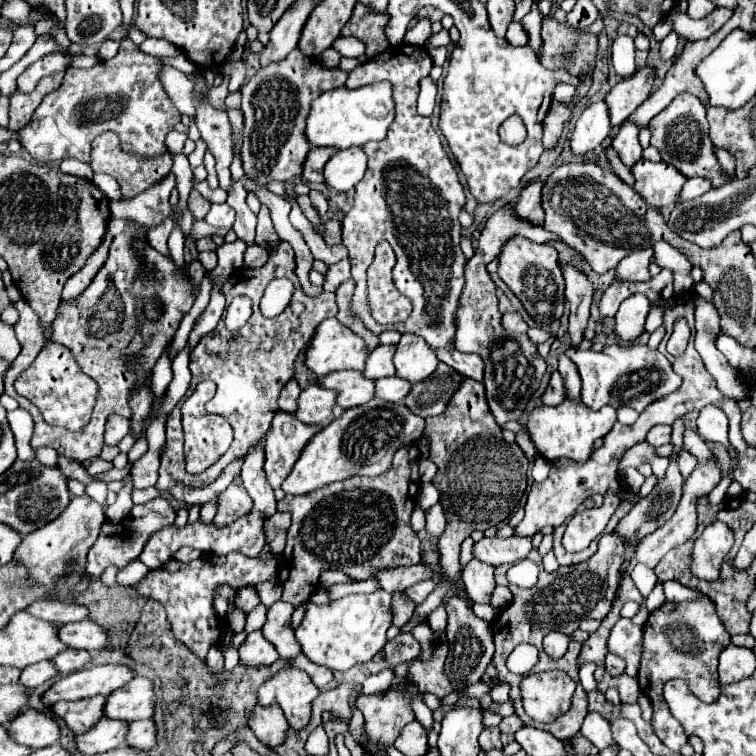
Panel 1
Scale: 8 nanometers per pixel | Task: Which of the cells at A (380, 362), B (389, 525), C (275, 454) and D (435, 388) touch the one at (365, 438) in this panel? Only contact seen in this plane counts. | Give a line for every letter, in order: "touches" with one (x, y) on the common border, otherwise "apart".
A: apart
B: touches (354, 476)
C: touches (299, 455)
D: touches (412, 412)

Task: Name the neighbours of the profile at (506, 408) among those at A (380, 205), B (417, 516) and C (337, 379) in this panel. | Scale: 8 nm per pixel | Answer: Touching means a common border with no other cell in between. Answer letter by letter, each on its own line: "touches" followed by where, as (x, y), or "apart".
A: touches (467, 351)
B: apart
C: apart

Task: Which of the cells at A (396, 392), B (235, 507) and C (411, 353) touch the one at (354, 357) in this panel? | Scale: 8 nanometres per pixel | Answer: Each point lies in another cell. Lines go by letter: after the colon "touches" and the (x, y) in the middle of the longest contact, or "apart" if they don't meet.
A: apart
B: apart
C: apart

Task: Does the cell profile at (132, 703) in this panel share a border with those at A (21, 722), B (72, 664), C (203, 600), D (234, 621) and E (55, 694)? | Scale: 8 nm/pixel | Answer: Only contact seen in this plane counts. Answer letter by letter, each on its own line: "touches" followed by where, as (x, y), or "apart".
A: apart
B: apart
C: apart
D: apart
E: touches (119, 687)

